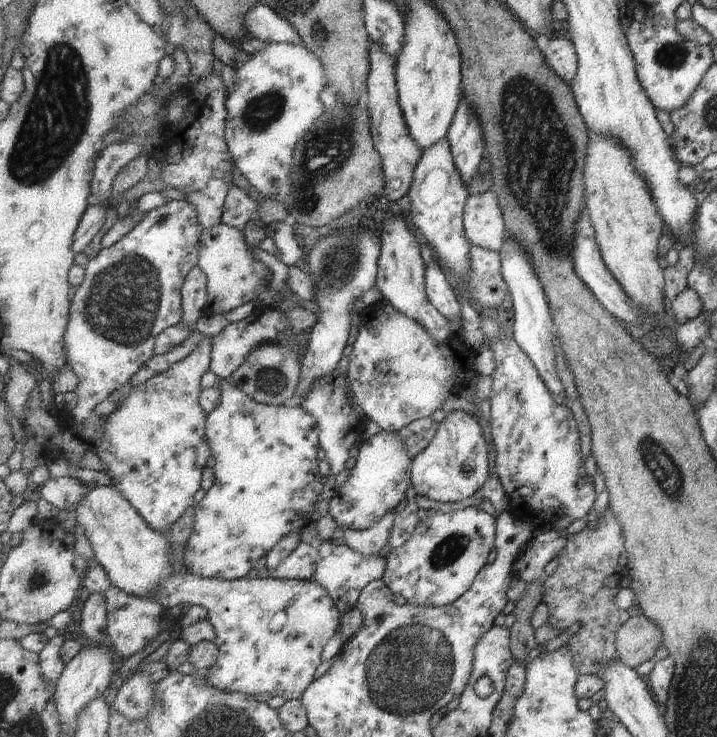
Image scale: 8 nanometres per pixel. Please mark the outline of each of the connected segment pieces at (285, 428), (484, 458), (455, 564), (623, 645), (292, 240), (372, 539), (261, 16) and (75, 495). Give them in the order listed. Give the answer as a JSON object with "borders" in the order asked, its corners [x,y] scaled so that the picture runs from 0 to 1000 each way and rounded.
{"borders":[[[[303,516],[310,529],[308,548],[290,563],[287,592],[300,621],[300,653],[271,688],[269,722],[257,746],[257,768],[290,786],[329,788],[357,773],[400,726],[420,723],[434,708],[439,684],[450,668],[445,643],[446,575],[420,550],[371,550],[353,543],[322,516]]],[[[632,558],[614,574],[607,594],[587,616],[576,621],[575,659],[579,670],[607,681],[643,681],[668,668],[688,640],[688,619],[674,592],[665,564]]],[[[649,688],[639,693],[615,696],[598,692],[596,703],[582,710],[582,722],[573,733],[543,752],[541,773],[533,788],[551,806],[559,806],[568,817],[583,821],[618,822],[642,813],[658,796],[664,782],[679,768],[679,757],[692,744],[693,704],[690,697]]],[[[887,830],[866,851],[861,879],[866,898],[880,906],[905,896],[922,871],[921,852],[901,836]]],[[[384,300],[368,308],[371,320],[379,324],[391,345],[389,351],[400,362],[410,362],[420,350],[425,350],[428,343],[423,339],[418,323],[409,315],[407,301]]],[[[545,695],[516,718],[508,720],[480,718],[481,738],[492,746],[501,748],[501,752],[508,756],[531,754],[531,746],[543,738],[548,706],[551,706],[551,697]]],[[[367,3],[351,11],[339,26],[349,52],[358,52],[370,60],[403,58],[423,61],[424,54],[413,38],[388,16]]],[[[74,647],[54,664],[52,674],[85,692],[103,692],[117,682],[123,672],[123,658],[102,647]]]]}

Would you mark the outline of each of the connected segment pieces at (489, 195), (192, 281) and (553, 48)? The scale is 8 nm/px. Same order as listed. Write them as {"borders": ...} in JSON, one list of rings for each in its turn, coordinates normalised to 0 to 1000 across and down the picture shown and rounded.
{"borders":[[[[685,258],[654,265],[647,288],[647,308],[657,330],[697,343],[709,318],[697,269]]],[[[278,360],[269,362],[258,379],[254,400],[257,402],[255,437],[272,450],[290,408],[290,377]]],[[[768,50],[757,60],[757,72],[773,96],[796,114],[808,92],[806,73],[796,54]]]]}

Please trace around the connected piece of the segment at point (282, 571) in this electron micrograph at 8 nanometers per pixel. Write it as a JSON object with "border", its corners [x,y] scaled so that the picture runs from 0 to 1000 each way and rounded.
{"border":[[[418,735],[417,741],[377,782],[385,786],[434,787],[444,772],[448,753],[442,742]]]}

